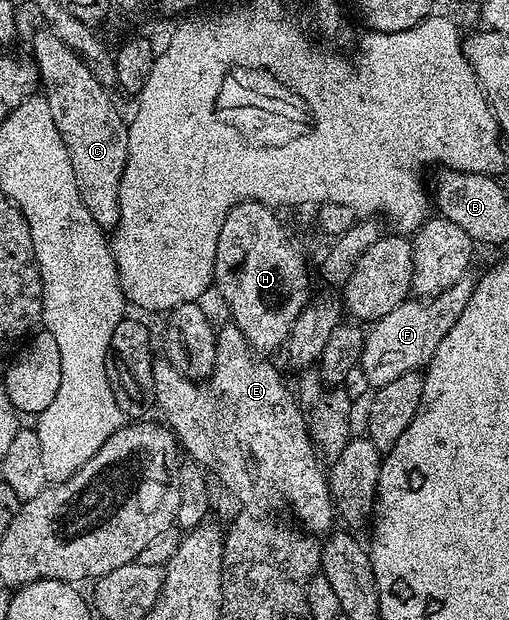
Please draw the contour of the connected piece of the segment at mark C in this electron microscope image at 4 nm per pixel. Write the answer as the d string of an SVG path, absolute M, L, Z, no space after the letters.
M41 30L34 36L32 58L38 66L39 77L54 84L46 101L52 110L52 122L68 146L72 170L76 174L76 190L88 206L88 214L104 230L117 229L120 218L120 182L128 158L127 121L122 121L111 93L92 74L92 70L55 32Z

